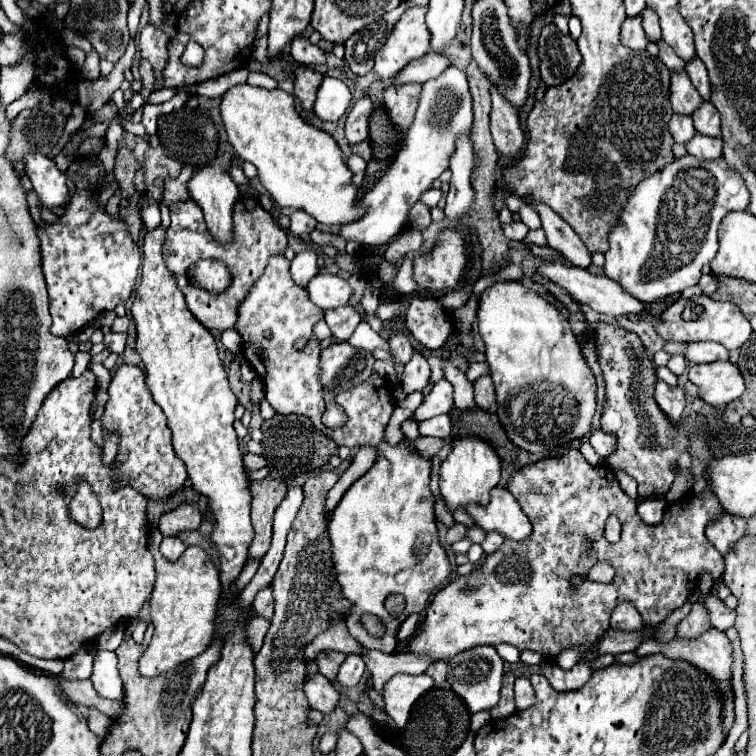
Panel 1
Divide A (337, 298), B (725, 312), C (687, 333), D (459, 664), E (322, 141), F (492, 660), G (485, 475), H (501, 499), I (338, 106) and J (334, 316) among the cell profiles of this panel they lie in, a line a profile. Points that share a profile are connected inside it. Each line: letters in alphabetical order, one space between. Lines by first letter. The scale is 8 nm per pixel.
A
B C
D F
E
G
H
I
J

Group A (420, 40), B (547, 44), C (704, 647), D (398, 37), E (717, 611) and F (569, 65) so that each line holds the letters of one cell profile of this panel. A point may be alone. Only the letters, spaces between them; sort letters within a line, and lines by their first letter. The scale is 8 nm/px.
A D
B F
C
E

